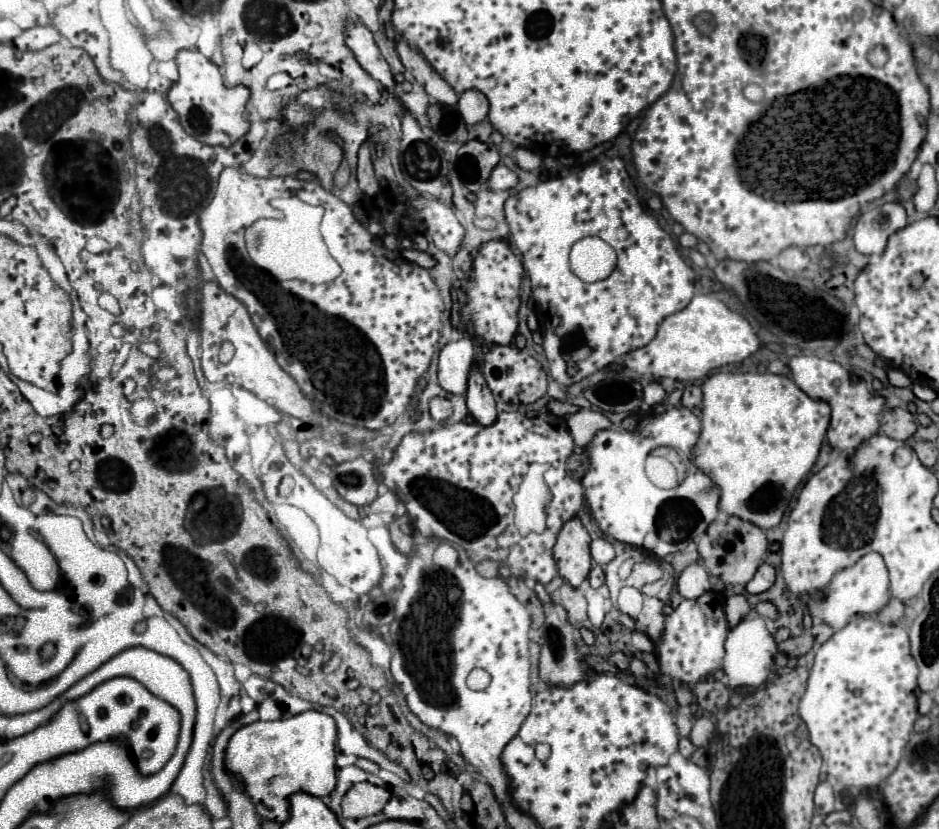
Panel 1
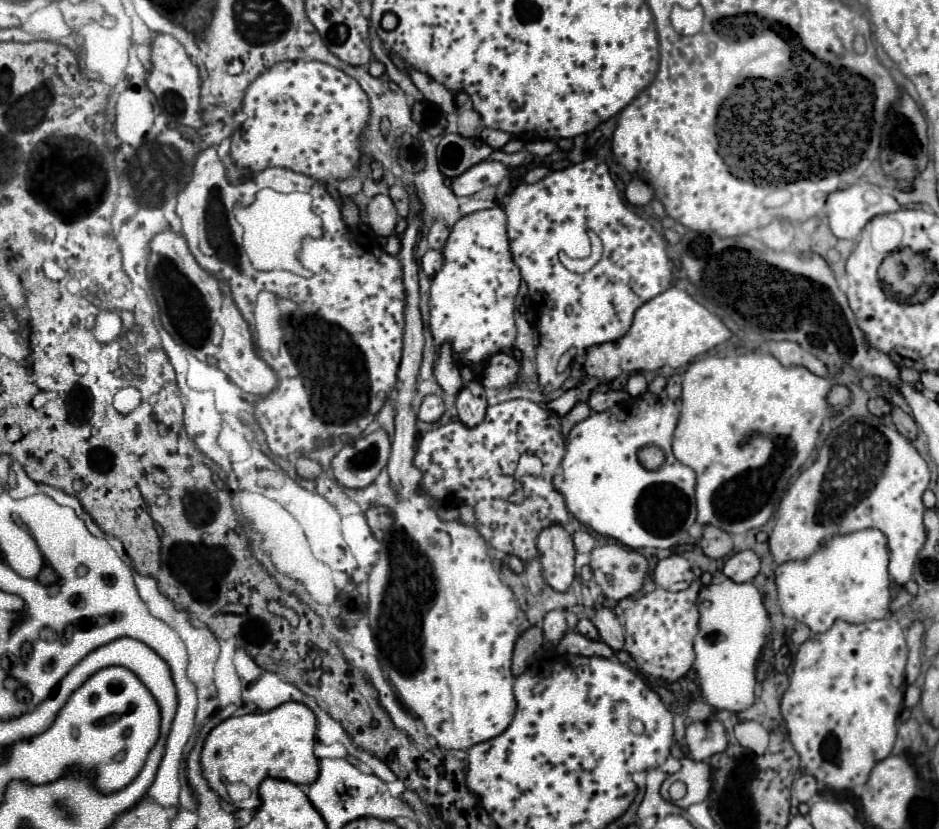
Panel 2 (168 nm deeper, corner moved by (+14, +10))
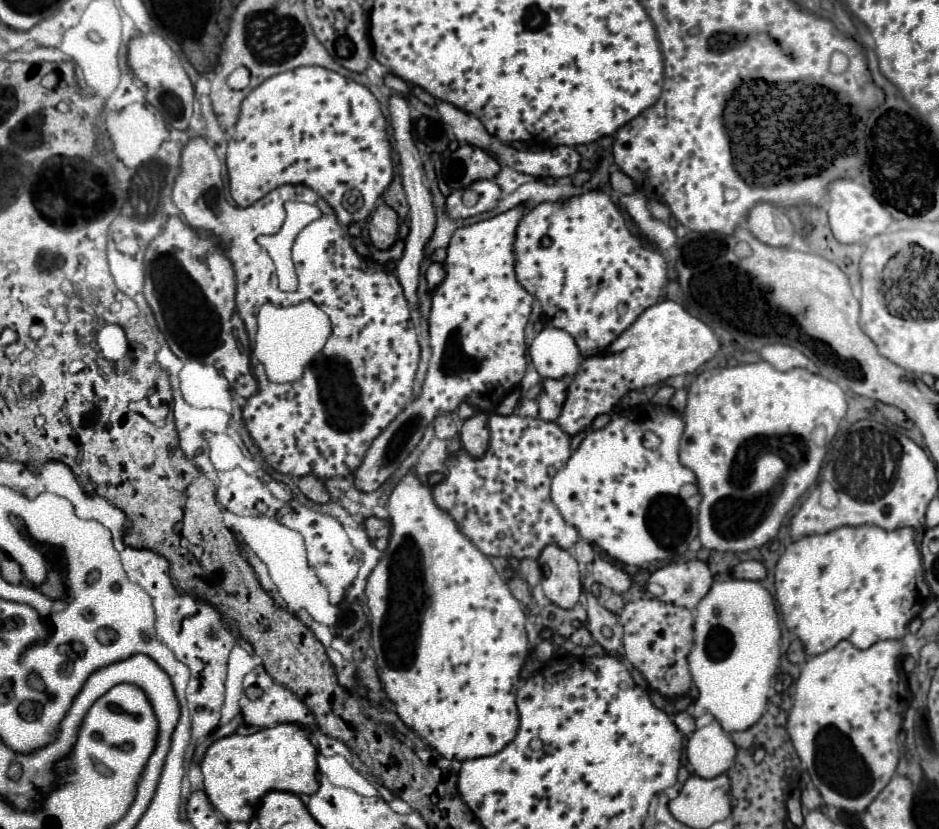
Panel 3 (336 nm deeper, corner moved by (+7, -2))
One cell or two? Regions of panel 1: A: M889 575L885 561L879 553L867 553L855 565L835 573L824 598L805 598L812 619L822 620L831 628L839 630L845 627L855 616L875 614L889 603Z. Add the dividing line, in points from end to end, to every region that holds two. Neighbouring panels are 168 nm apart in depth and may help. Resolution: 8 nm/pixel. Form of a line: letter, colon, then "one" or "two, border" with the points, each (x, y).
A: one

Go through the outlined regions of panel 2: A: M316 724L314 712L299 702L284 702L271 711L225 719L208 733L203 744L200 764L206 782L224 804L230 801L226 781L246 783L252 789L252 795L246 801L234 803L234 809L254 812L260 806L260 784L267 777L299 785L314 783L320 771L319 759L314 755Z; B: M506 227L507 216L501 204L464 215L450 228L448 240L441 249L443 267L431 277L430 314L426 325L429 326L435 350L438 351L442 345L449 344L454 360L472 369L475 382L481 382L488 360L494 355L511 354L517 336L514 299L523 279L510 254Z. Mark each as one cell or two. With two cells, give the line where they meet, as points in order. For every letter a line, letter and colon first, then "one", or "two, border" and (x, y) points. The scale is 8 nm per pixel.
A: one
B: one

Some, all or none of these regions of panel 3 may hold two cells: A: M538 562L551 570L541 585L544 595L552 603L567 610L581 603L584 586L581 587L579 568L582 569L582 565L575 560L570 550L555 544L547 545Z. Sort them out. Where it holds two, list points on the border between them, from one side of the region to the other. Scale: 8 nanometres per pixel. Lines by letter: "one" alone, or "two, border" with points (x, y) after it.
A: one

